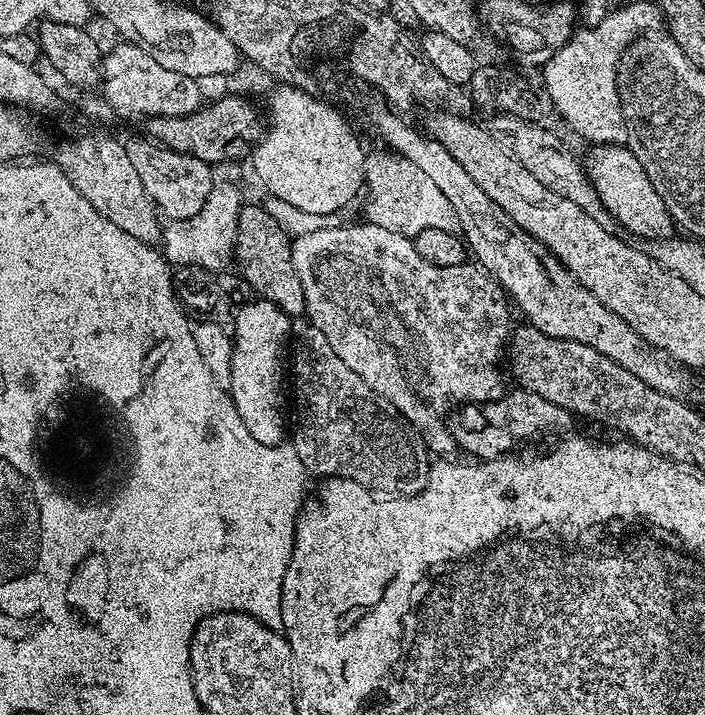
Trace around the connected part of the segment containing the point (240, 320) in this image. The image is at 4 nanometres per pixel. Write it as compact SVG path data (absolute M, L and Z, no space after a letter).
M259 298L253 301L253 304L251 302L241 304L234 313L232 328L230 324L232 337L230 395L238 410L238 418L242 418L246 430L250 430L250 434L258 438L260 444L279 444L286 436L286 428L284 432L286 341L293 331L294 324L274 302Z

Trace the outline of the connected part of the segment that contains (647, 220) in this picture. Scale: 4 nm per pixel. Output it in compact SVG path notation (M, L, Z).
M623 143L598 144L587 149L586 171L592 189L598 194L602 206L612 215L617 225L625 228L625 233L633 232L636 236L647 238L667 238L673 235L674 221L668 213L664 200L654 190L652 180L646 174L642 162Z

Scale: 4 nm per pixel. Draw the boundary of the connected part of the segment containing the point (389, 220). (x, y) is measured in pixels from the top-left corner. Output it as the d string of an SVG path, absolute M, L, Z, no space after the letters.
M391 150L382 151L373 156L371 153L366 168L366 188L372 191L372 197L368 200L367 219L383 226L385 230L394 230L394 234L409 238L417 236L422 230L456 232L460 226L458 214L437 183L404 156L398 156Z

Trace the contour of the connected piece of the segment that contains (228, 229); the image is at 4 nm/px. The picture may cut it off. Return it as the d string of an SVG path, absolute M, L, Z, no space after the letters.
M224 180L213 183L202 210L185 220L168 220L162 228L162 255L169 265L202 266L215 272L227 269L234 256L236 245L236 226L240 217L242 199L240 192Z

